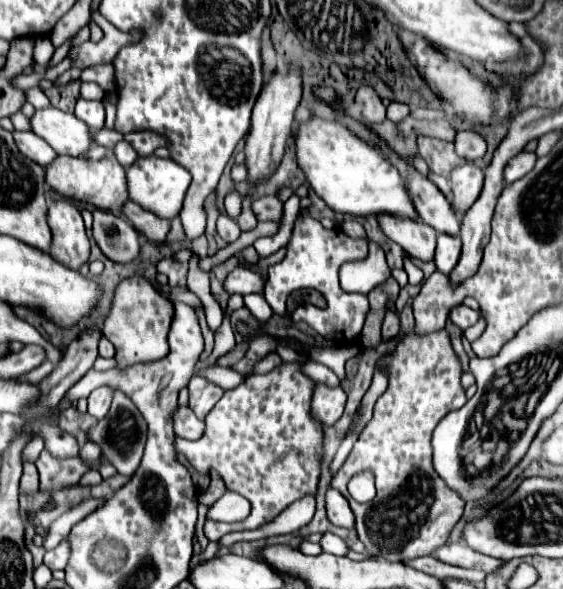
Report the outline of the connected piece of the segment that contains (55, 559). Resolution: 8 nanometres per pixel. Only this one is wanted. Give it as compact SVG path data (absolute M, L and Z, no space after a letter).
M63 540L57 548L45 552L45 564L47 564L51 570L63 570L63 568L67 566L69 554L71 554L69 540Z

